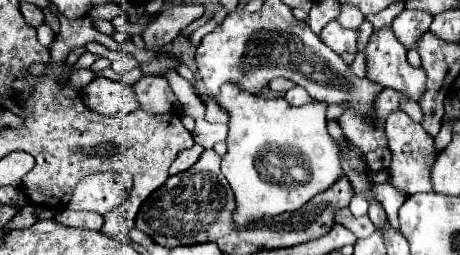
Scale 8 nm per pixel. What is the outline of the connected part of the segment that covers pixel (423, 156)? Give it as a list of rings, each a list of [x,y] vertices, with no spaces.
[[[393,111],[387,117],[387,145],[393,151],[393,161],[389,165],[393,179],[391,183],[399,189],[403,189],[407,195],[421,193],[421,191],[431,191],[431,167],[435,163],[433,157],[433,137],[427,135],[427,131],[421,127],[421,123],[415,123],[407,113],[403,111]]]

